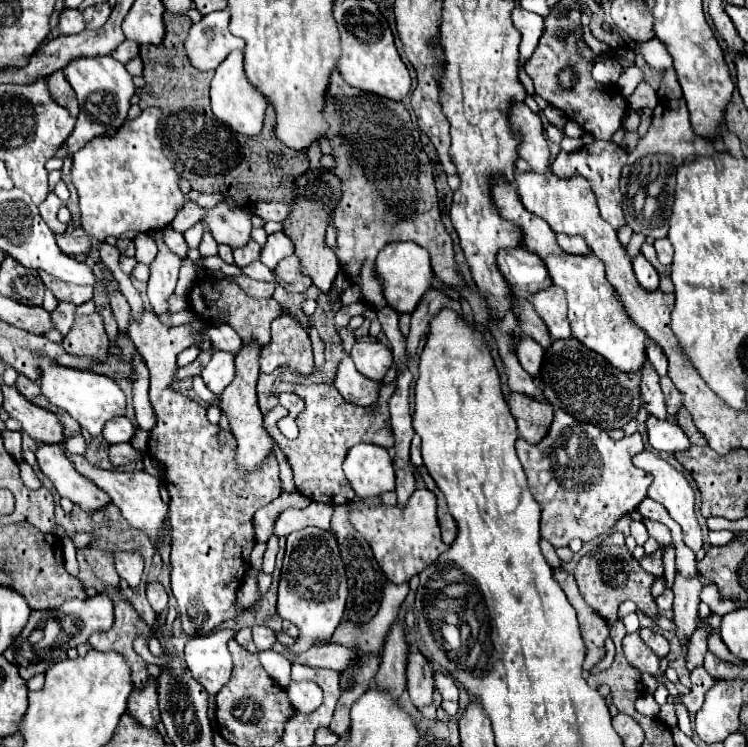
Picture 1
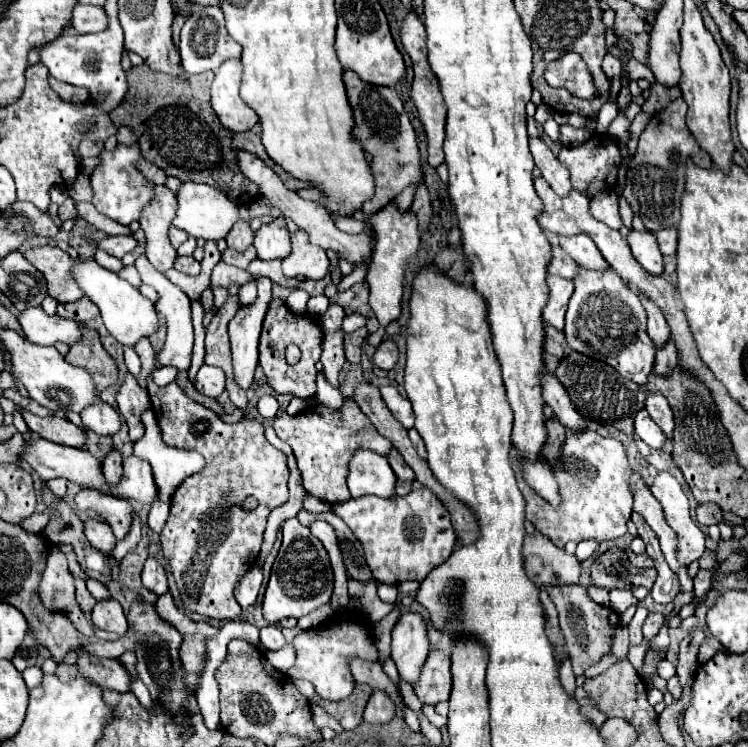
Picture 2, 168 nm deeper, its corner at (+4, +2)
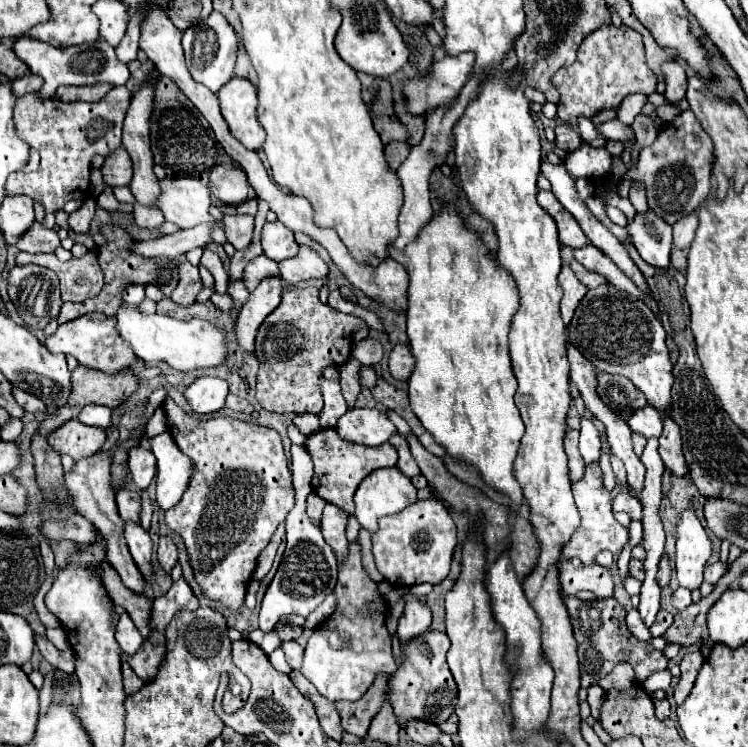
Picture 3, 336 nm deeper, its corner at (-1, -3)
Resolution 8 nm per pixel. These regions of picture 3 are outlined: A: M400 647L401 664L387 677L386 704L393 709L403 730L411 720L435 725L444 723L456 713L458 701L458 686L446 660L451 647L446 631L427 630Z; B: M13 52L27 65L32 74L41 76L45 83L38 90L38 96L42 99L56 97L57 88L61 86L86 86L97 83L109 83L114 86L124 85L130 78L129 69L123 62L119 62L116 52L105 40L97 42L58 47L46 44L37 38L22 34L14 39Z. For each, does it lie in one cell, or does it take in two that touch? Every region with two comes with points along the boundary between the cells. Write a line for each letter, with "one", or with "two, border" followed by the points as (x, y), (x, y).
A: one
B: one

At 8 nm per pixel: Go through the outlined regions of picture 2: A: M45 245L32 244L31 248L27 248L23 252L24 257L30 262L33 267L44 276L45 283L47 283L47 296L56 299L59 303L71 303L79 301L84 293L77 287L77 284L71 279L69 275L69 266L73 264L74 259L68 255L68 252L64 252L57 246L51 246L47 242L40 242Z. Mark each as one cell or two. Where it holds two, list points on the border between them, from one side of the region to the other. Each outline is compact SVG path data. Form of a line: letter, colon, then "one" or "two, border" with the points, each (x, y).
A: one

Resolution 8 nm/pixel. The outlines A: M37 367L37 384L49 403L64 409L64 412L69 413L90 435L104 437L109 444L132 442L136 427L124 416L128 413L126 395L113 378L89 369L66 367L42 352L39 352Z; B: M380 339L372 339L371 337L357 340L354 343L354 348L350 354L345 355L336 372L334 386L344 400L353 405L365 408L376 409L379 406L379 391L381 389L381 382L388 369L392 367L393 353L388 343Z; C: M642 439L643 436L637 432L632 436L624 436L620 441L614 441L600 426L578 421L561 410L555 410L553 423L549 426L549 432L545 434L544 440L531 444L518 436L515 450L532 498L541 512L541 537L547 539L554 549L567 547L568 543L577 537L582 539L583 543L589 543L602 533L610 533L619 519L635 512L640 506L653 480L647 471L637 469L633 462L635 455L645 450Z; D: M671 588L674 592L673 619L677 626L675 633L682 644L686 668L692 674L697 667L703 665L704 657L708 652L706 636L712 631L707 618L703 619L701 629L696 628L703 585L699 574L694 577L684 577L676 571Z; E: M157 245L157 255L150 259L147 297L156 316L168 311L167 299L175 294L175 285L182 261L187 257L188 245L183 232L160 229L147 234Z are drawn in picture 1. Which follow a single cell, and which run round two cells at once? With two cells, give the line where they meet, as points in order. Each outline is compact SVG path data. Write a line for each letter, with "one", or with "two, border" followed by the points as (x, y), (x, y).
A: two, border (123, 416), (114, 415), (109, 419), (103, 425), (101, 435)
B: two, border (350, 354), (353, 365), (360, 372), (380, 382)
C: one
D: two, border (697, 628), (689, 636), (686, 644), (687, 654), (685, 658)
E: two, border (168, 229), (164, 234), (165, 244), (182, 260)

